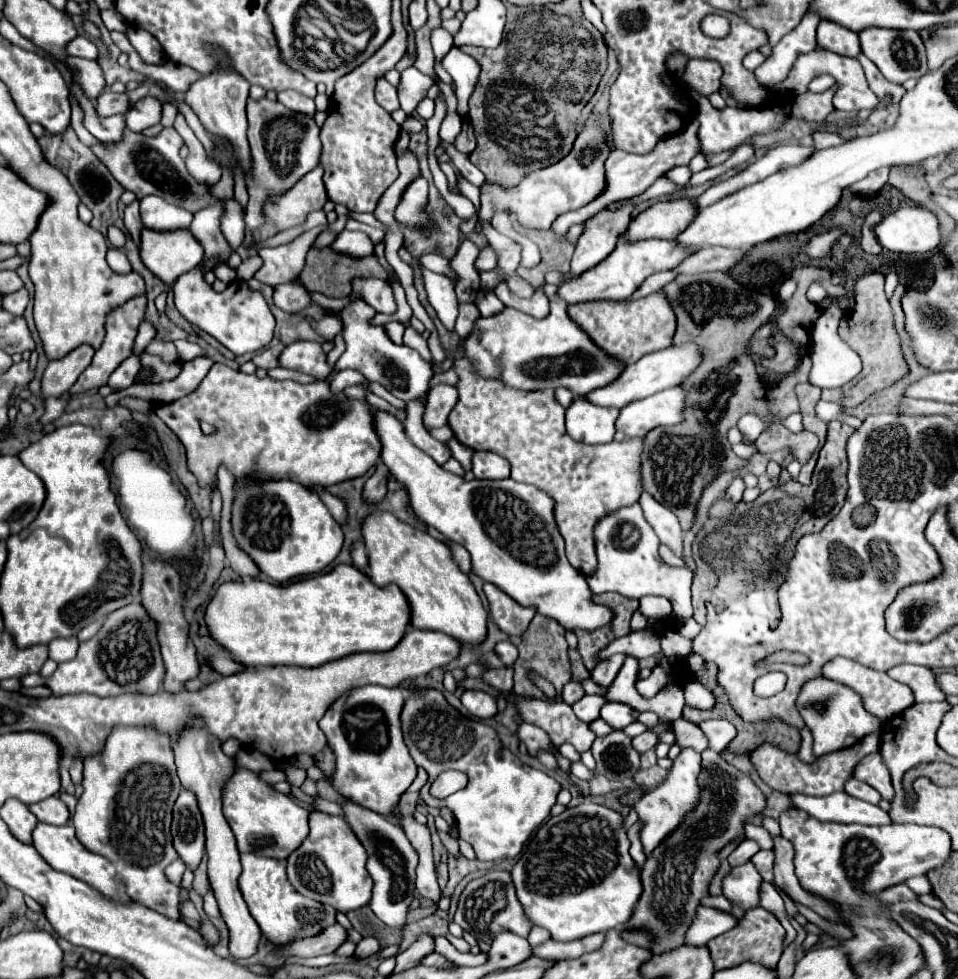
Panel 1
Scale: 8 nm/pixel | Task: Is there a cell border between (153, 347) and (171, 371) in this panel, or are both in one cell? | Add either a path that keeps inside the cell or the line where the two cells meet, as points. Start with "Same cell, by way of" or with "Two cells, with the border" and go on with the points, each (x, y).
Two cells, with the border (145, 352), (160, 357), (165, 363), (178, 362)

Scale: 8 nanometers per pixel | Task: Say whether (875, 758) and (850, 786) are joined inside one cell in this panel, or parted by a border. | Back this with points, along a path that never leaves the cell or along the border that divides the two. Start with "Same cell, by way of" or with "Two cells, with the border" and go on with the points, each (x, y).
Two cells, with the border (854, 778), (859, 779), (859, 781), (864, 781), (865, 783), (871, 785), (871, 787), (877, 789), (877, 791), (881, 793), (882, 798)

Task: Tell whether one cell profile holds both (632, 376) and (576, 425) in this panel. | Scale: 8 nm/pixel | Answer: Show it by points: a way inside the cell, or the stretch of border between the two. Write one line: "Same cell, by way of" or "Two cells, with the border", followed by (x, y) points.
Two cells, with the border (583, 396), (587, 401), (593, 403), (593, 405), (598, 405), (601, 407), (614, 407), (615, 409), (620, 410)

